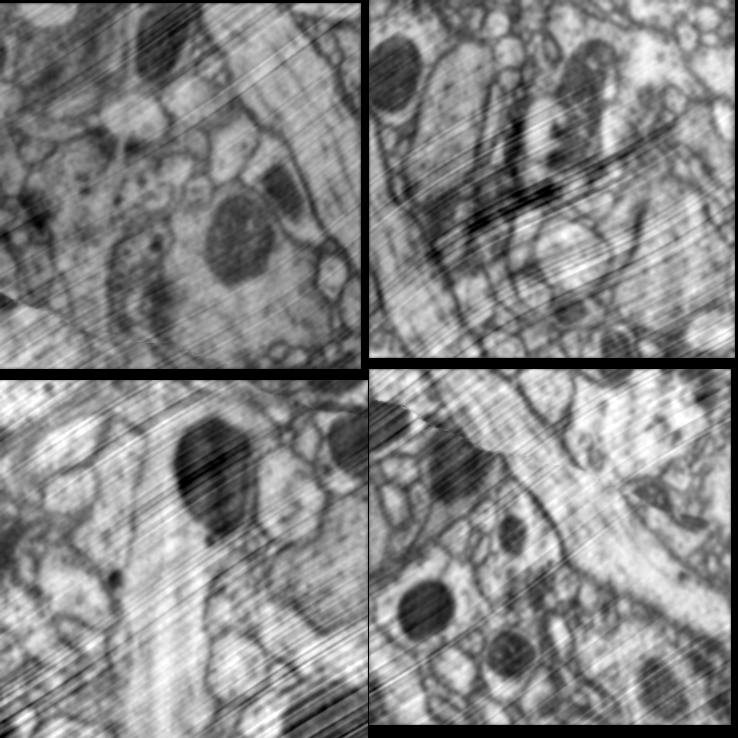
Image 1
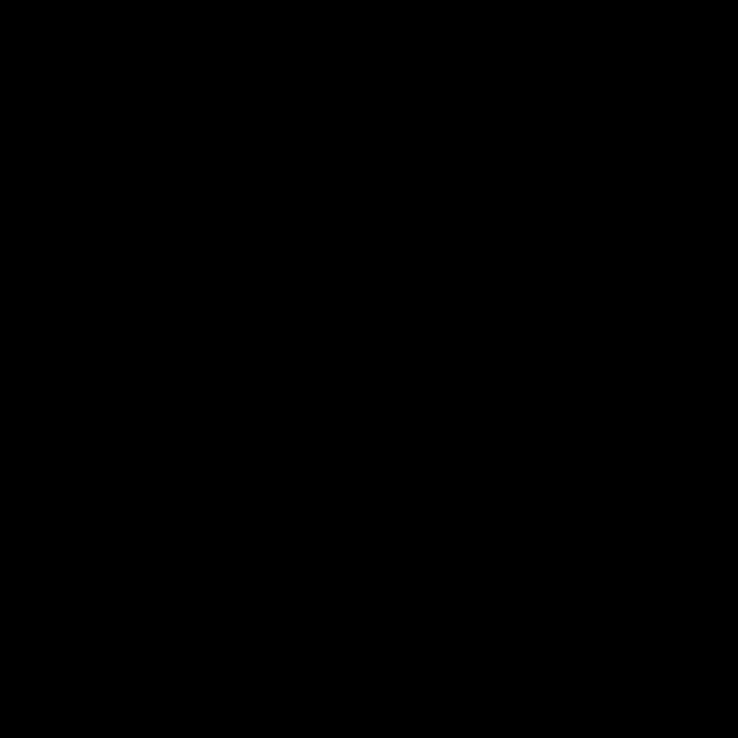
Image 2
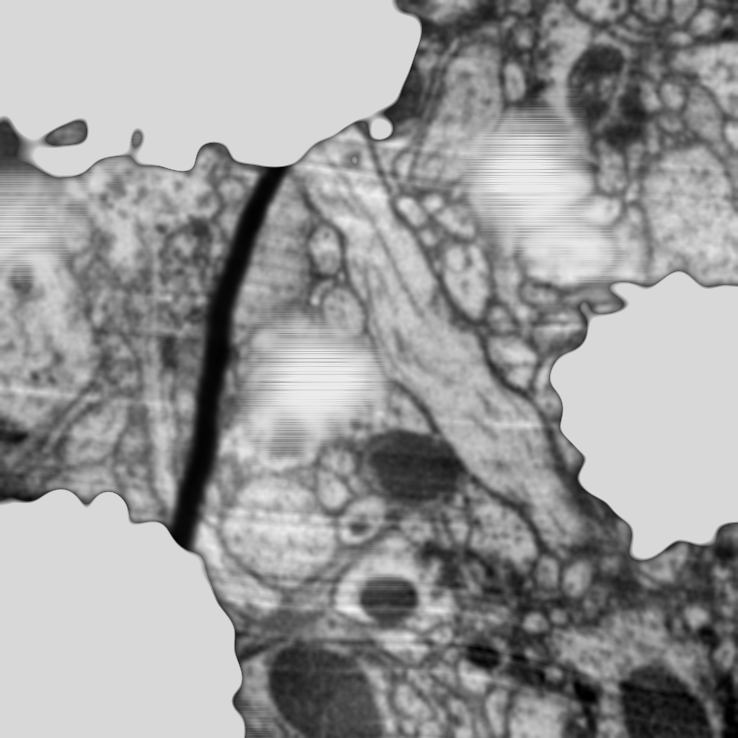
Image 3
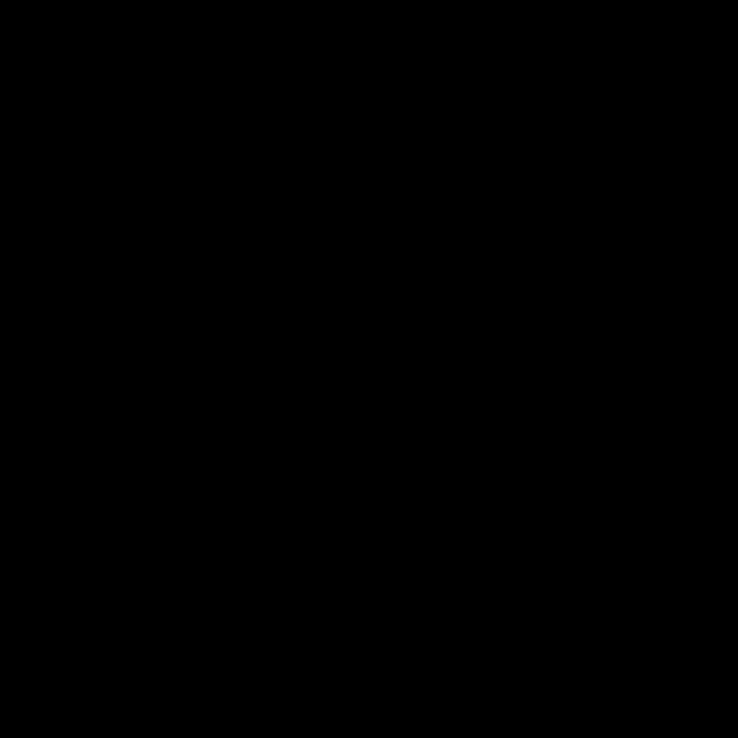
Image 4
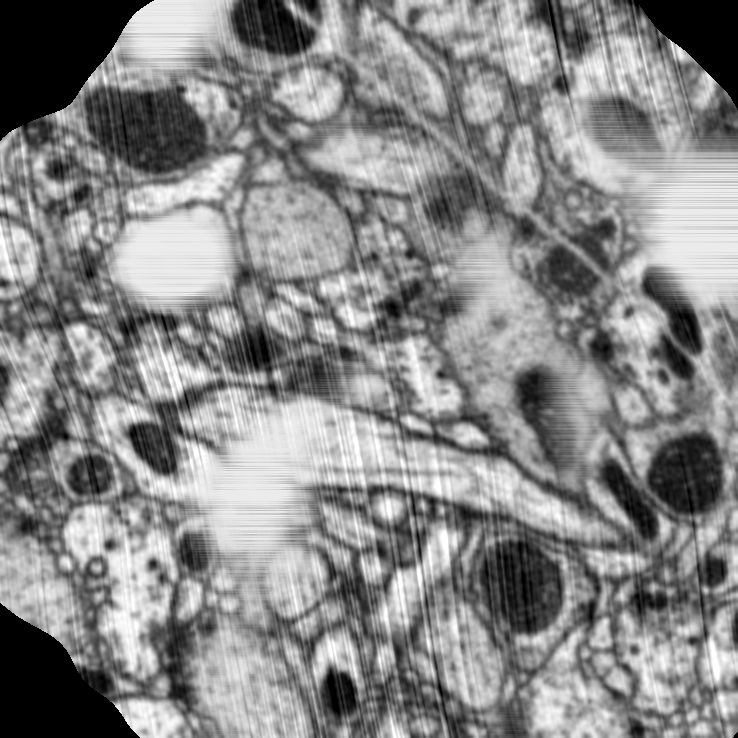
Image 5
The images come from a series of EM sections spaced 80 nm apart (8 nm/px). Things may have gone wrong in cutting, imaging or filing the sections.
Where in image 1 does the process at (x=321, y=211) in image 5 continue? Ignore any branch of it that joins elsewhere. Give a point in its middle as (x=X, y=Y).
(x=345, y=572)

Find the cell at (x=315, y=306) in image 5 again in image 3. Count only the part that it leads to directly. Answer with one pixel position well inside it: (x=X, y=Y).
(x=335, y=493)

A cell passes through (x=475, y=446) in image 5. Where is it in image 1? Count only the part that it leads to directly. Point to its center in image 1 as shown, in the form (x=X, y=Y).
(x=333, y=273)

